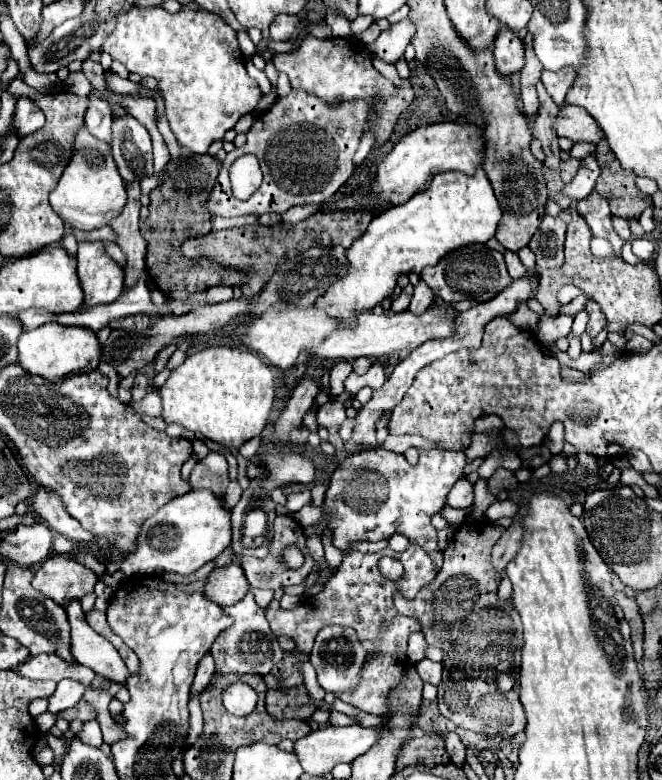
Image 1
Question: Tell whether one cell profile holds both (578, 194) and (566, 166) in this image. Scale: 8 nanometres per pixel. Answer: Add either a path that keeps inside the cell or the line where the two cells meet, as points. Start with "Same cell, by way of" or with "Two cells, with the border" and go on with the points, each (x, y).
Two cells, with the border (566, 184), (569, 184), (575, 178), (575, 175), (577, 174), (577, 171), (580, 167), (580, 160)

